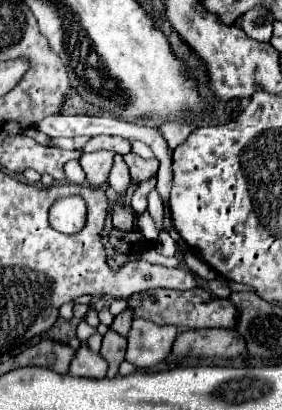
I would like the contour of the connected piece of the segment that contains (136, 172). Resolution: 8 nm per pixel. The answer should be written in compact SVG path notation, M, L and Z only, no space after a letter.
M126 153L124 161L126 161L128 169L130 169L132 181L136 181L136 183L150 179L158 171L158 165L160 165L158 159L142 159L142 157L134 155L134 153Z

